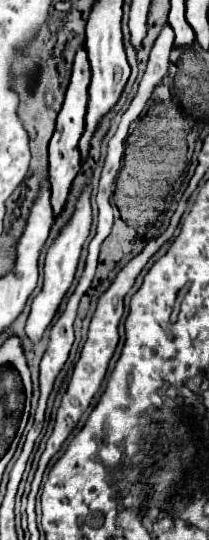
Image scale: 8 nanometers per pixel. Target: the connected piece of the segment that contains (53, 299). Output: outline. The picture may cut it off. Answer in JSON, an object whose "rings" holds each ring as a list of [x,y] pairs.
{"rings":[[[88,184],[82,188],[82,194],[76,202],[76,210],[72,214],[72,218],[64,224],[64,228],[60,230],[60,234],[56,236],[56,240],[48,246],[46,250],[46,260],[44,260],[44,288],[42,292],[32,300],[32,310],[30,310],[30,316],[28,316],[28,322],[26,322],[26,334],[30,340],[38,342],[44,334],[44,330],[50,326],[64,294],[68,292],[72,280],[74,280],[74,274],[76,274],[76,266],[78,266],[78,258],[80,258],[80,252],[82,252],[82,244],[86,242],[88,238],[88,232],[90,232],[90,222],[92,222],[92,208],[90,208],[90,188]]]}

